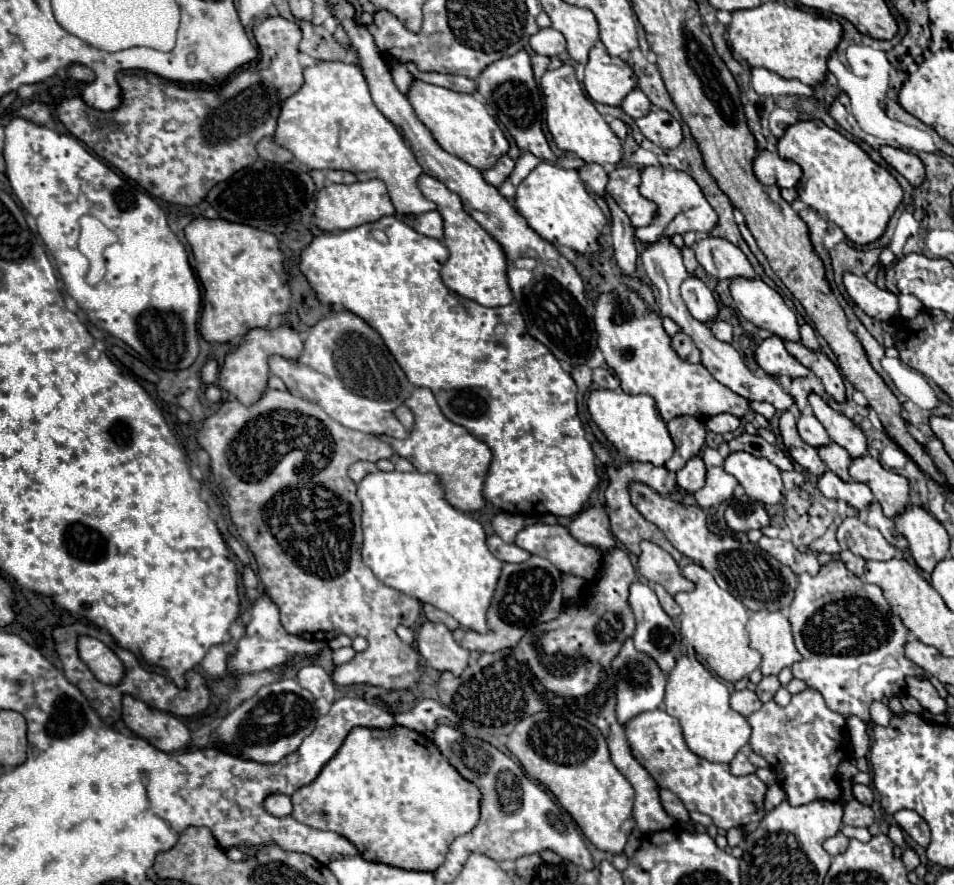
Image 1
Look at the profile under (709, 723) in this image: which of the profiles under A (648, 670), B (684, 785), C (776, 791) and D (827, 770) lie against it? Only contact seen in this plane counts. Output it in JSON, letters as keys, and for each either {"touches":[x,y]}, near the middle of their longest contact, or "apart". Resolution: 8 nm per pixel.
{"A":{"touches":[665,690]},"B":{"touches":[686,742]},"C":"apart","D":{"touches":[750,732]}}

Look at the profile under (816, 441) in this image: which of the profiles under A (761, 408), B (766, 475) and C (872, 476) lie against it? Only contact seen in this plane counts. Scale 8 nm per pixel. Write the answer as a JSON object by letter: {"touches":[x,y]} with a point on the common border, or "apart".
{"A":"apart","B":"apart","C":"apart"}

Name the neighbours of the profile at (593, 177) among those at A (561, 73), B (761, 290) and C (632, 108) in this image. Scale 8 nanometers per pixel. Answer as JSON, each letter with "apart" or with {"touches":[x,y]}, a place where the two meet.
{"A":{"touches":[595,163]},"B":"apart","C":"apart"}

